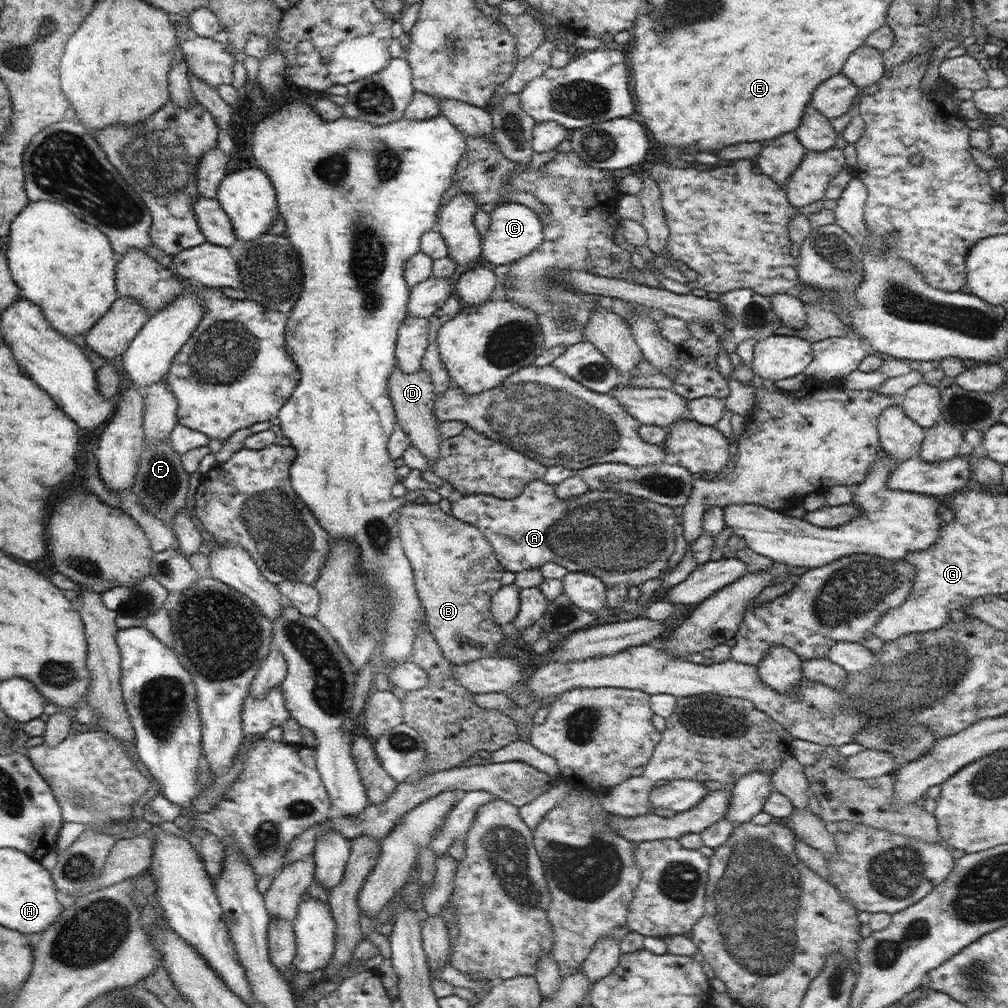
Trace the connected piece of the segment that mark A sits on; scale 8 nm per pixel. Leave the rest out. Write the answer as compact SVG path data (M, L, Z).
M543 479L529 482L524 490L512 500L494 495L457 495L452 499L452 512L458 520L471 524L490 541L499 563L510 572L538 569L545 562L563 565L568 572L590 573L604 581L607 590L620 583L640 586L653 578L661 578L669 569L675 568L685 555L687 541L679 530L678 510L652 502L627 492L589 490L582 496L560 500L555 485Z

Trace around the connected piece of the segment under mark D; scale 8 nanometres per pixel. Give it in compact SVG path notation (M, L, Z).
M396 364L388 379L388 392L395 410L397 426L402 427L410 437L414 445L428 462L429 470L433 470L434 464L438 462L439 446L441 443L438 434L439 420L435 418L435 392L433 389L431 374L422 367L413 373L402 372Z

